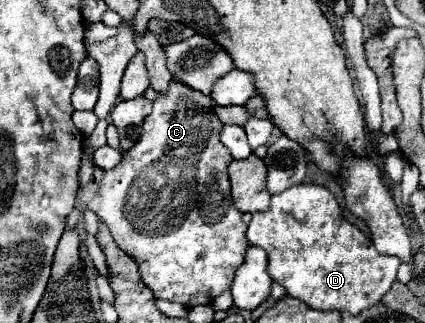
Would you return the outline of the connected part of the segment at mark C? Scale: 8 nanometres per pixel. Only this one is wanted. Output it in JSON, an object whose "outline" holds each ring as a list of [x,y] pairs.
{"outline":[[[176,79],[170,81],[168,85],[168,91],[164,91],[164,95],[156,95],[154,99],[154,109],[152,113],[144,119],[144,125],[142,125],[142,135],[140,135],[140,141],[122,153],[122,161],[112,169],[112,171],[106,171],[104,177],[102,177],[102,183],[100,183],[100,189],[96,193],[96,197],[88,203],[88,207],[108,225],[114,241],[126,251],[130,253],[138,263],[140,263],[140,275],[142,275],[142,281],[154,291],[154,295],[158,299],[164,299],[164,301],[172,301],[172,303],[180,303],[184,307],[194,307],[194,305],[208,305],[212,303],[214,297],[218,297],[222,291],[230,289],[232,285],[232,279],[234,279],[234,271],[236,267],[244,261],[244,253],[248,249],[248,239],[246,239],[246,225],[242,223],[242,213],[234,207],[232,203],[232,197],[230,197],[230,181],[228,181],[228,165],[232,161],[232,155],[230,151],[222,145],[220,141],[220,131],[222,131],[222,123],[220,119],[214,115],[212,111],[212,99]]]}

